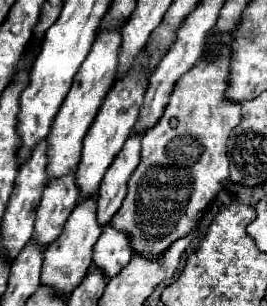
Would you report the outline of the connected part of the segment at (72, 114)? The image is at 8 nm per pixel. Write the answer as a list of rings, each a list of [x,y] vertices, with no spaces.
[[[121,27],[101,31],[93,43],[91,53],[87,55],[79,73],[75,75],[73,87],[67,93],[67,97],[65,97],[65,101],[53,121],[51,133],[47,135],[47,179],[59,179],[59,177],[65,177],[77,169],[79,159],[81,159],[83,137],[85,137],[87,129],[91,127],[105,95],[113,87],[119,51],[121,51]]]

